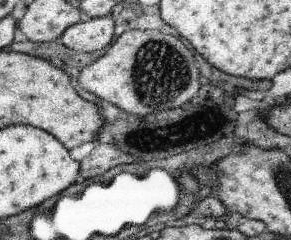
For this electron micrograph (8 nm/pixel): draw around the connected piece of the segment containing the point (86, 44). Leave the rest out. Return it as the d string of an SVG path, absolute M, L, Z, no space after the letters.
M84 18L78 24L66 28L66 32L58 38L64 48L70 48L74 52L96 52L110 44L114 32L114 18Z

